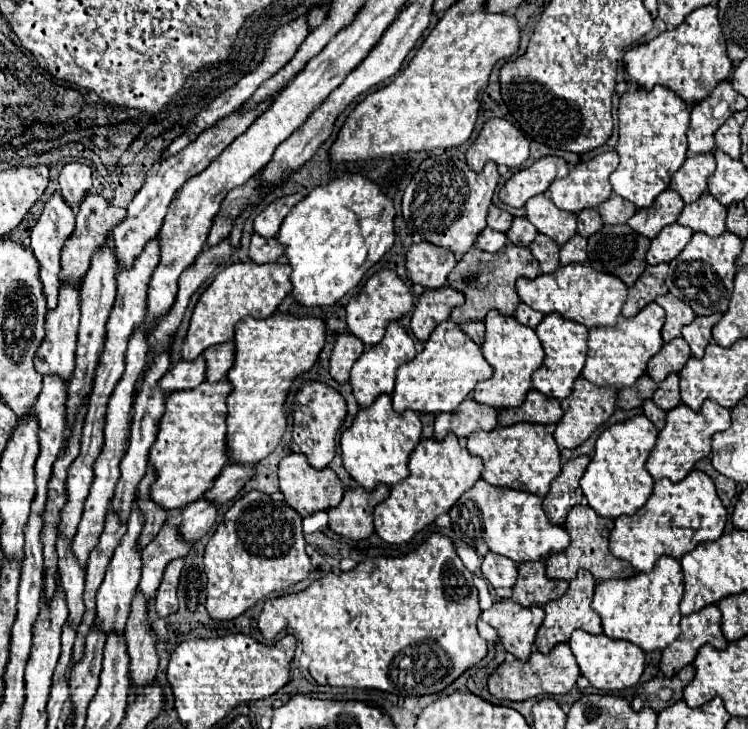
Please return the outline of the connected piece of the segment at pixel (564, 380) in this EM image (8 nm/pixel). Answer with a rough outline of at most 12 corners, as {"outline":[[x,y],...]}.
{"outline":[[558,313],[536,333],[546,357],[532,387],[564,399],[584,367],[588,329]]}

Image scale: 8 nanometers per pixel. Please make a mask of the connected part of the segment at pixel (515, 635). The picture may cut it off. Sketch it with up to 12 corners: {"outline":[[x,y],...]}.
{"outline":[[500,599],[480,617],[504,649],[524,661],[532,653],[544,609]]}

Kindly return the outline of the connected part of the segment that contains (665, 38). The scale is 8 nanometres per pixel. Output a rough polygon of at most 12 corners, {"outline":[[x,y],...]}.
{"outline":[[718,7],[624,55],[626,81],[696,103],[728,79]]}

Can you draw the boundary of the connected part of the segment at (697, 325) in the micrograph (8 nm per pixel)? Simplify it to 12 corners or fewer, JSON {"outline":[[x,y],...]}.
{"outline":[[722,315],[696,317],[682,329],[692,355],[702,357]]}

